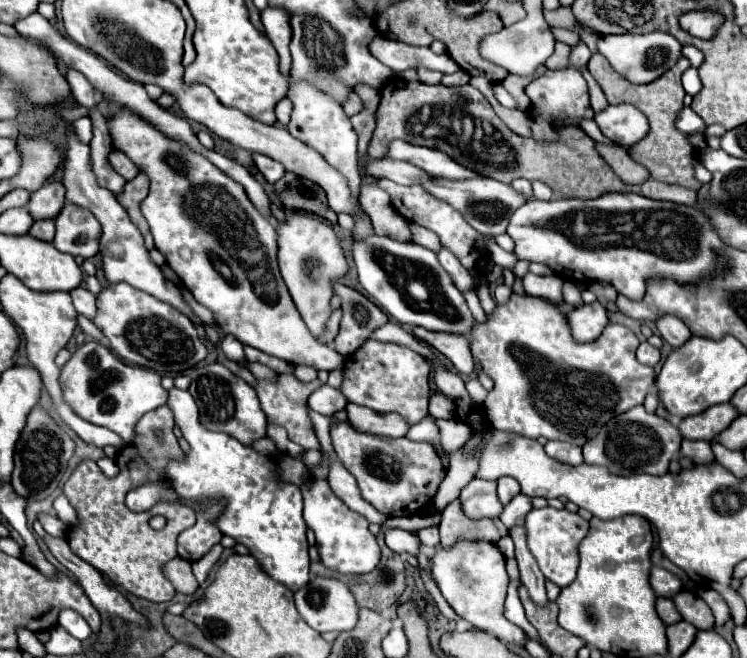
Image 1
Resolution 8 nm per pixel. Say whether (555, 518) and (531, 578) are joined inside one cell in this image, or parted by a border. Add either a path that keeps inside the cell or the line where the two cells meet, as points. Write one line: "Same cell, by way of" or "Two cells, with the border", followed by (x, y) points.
Two cells, with the border (523, 525), (526, 531), (527, 547), (536, 559), (537, 565), (546, 580)

